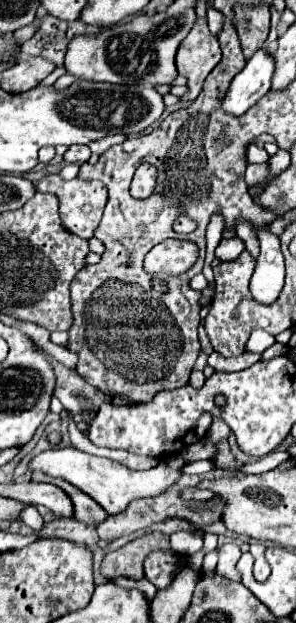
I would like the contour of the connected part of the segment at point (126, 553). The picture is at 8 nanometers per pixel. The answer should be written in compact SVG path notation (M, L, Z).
M152 532L138 540L132 540L126 546L122 546L120 550L106 554L106 558L102 562L102 574L108 580L120 578L120 576L132 578L132 580L142 580L144 578L142 562L152 550L158 550L158 548L162 548L162 550L170 548L168 536L164 536L160 532Z

